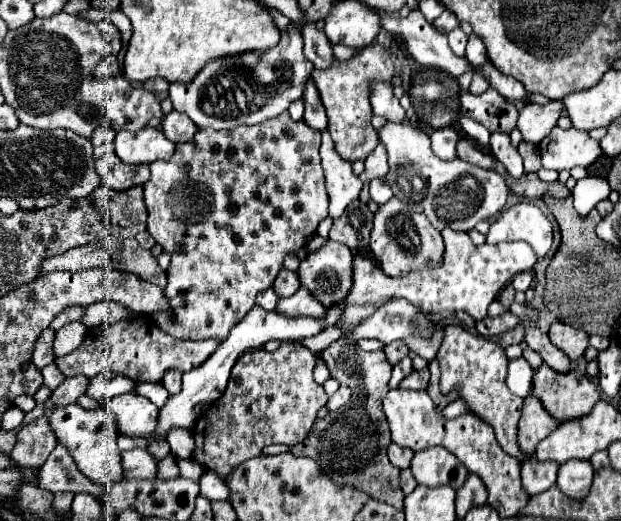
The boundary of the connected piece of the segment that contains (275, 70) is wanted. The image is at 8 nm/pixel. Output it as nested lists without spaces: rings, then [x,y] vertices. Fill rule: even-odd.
[[[290,23],[280,31],[278,45],[260,53],[240,53],[238,57],[214,59],[188,83],[170,83],[170,99],[174,111],[186,113],[198,129],[236,129],[240,125],[258,125],[272,117],[278,117],[290,103],[302,99],[314,65],[302,53],[304,37],[296,23]],[[242,89],[244,99],[226,99],[226,93]]]

